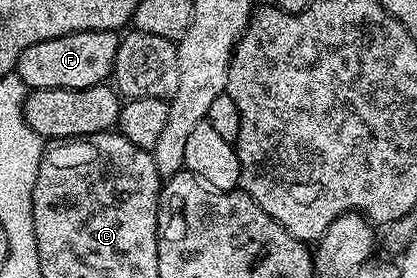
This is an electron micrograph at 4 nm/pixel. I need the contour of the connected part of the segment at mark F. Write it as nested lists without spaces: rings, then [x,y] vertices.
[[[73,32],[48,42],[36,42],[20,54],[16,75],[26,81],[27,89],[91,88],[105,81],[114,71],[116,36],[113,32]]]

